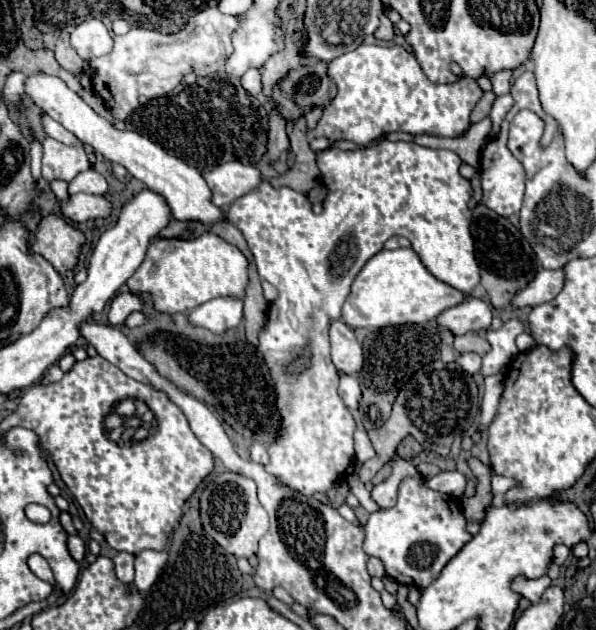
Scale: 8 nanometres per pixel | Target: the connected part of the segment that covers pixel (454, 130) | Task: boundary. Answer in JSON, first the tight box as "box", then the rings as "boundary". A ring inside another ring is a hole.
{"box":[308,45,484,145],"boundary":[[[360,45],[354,51],[348,51],[336,61],[330,63],[328,75],[338,85],[336,97],[324,107],[320,121],[314,129],[308,129],[312,137],[330,137],[330,139],[348,139],[358,145],[366,145],[382,133],[406,131],[410,135],[438,135],[438,137],[462,137],[470,129],[470,113],[474,105],[480,101],[484,91],[472,77],[460,75],[458,81],[440,85],[432,83],[420,69],[414,53],[406,51],[404,47],[380,47],[380,45]]]}

